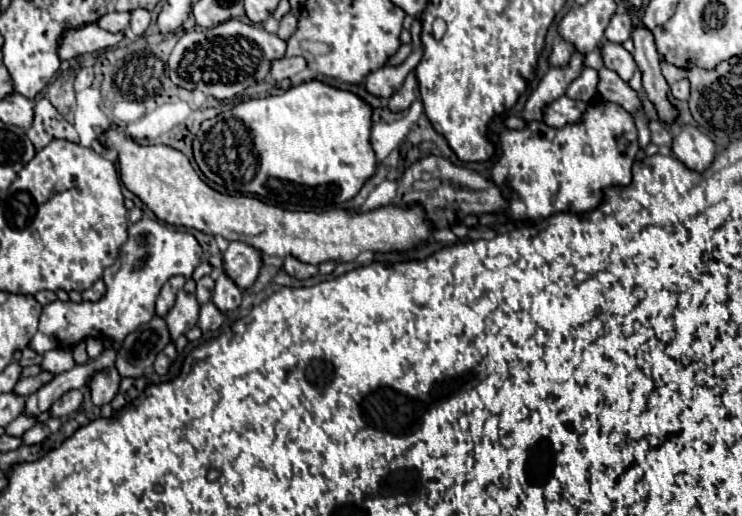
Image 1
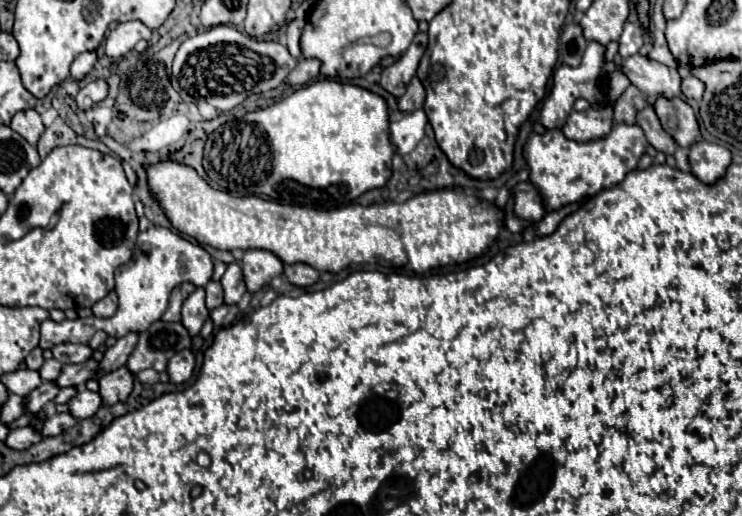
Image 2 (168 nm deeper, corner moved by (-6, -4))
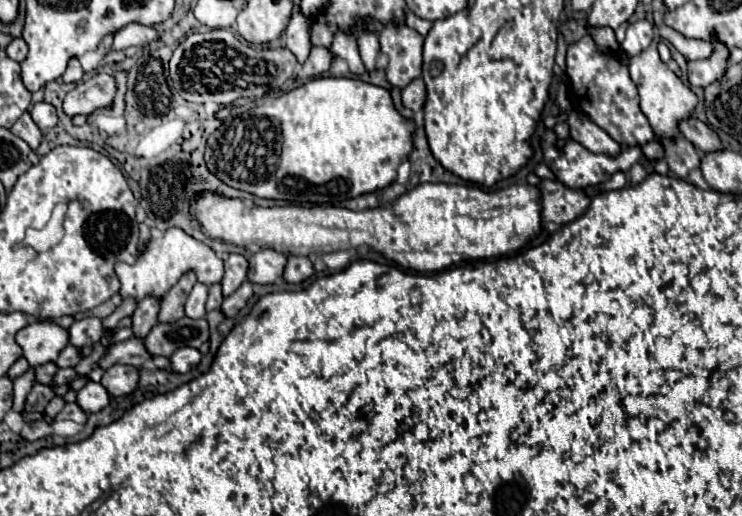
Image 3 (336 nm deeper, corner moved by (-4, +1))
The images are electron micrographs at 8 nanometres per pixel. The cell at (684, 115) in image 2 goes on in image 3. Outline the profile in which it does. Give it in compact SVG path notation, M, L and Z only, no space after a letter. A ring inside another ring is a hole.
M694 115L682 119L678 123L678 129L698 151L716 151L718 147L722 147L718 135Z

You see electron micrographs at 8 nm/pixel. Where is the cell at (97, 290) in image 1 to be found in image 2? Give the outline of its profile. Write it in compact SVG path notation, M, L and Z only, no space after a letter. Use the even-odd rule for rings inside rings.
M110 292L106 298L102 298L100 302L96 302L92 306L92 312L94 312L96 318L110 318L110 316L116 314L116 310L118 310L118 296L116 296L116 292Z

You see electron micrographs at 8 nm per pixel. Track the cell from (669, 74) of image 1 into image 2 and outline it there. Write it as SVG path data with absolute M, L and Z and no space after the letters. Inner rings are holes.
M634 54L622 62L622 72L628 80L648 96L648 104L652 106L658 96L668 100L680 96L680 74L676 68L668 68L648 56Z

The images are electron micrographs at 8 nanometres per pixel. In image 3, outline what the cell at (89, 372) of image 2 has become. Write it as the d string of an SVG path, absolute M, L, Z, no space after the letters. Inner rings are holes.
M126 339L122 343L114 343L106 349L106 353L100 357L98 367L102 367L104 371L116 363L124 363L124 365L132 365L132 367L142 367L142 363L150 359L144 343L140 339Z

